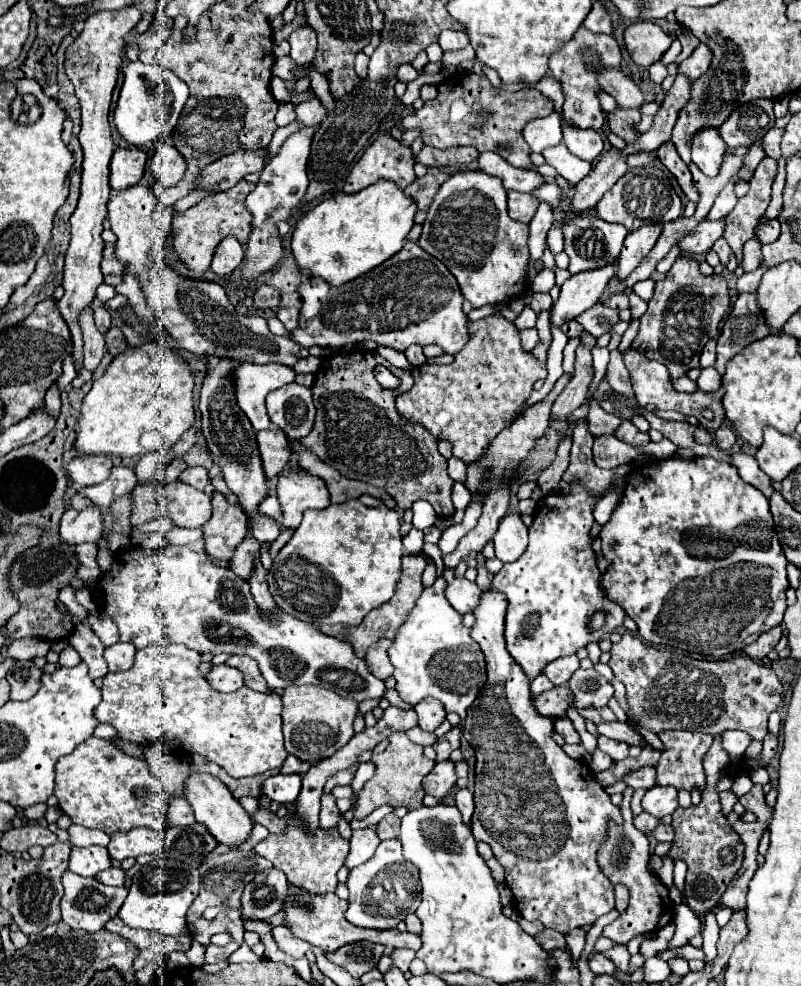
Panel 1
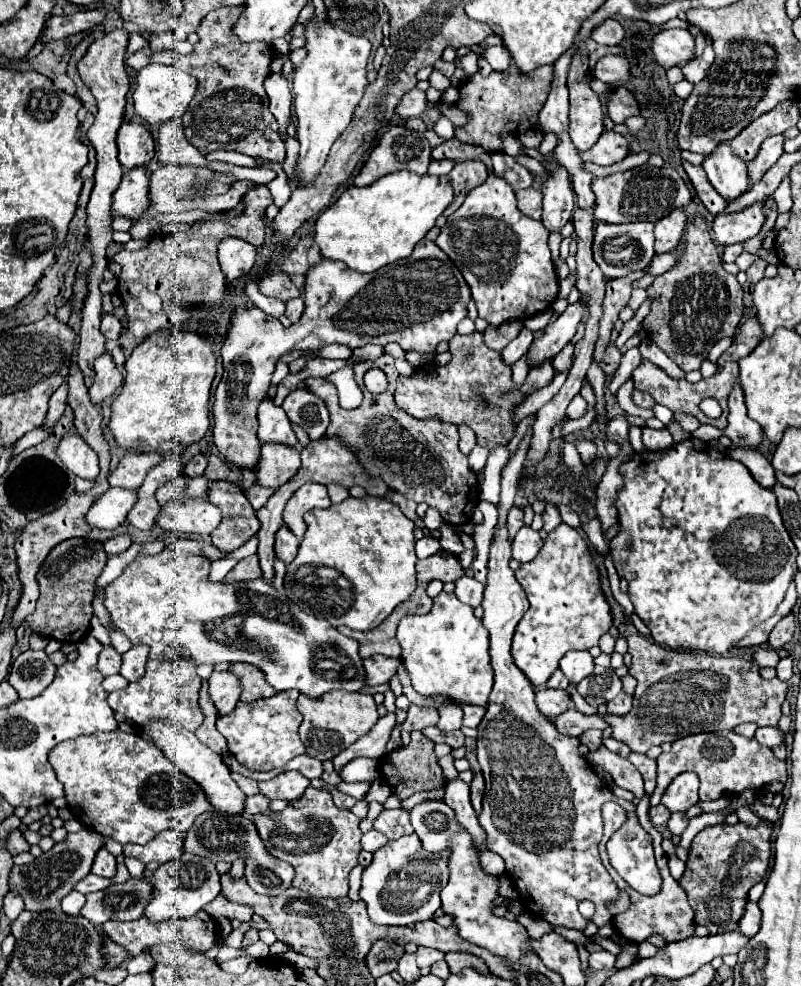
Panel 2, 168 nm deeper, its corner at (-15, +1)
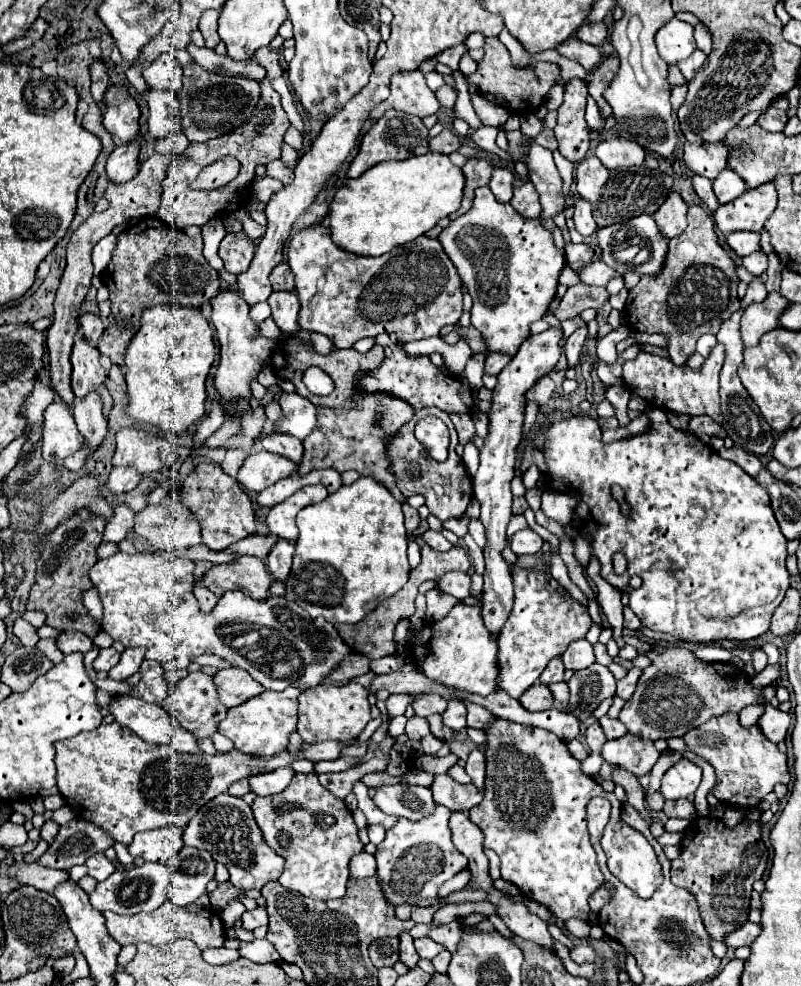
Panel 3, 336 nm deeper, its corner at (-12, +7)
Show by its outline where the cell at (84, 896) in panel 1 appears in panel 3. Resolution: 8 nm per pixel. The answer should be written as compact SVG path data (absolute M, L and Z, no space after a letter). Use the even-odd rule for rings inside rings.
M145 863L131 871L115 871L105 881L97 883L95 891L89 895L91 905L97 911L113 911L119 915L133 915L141 911L155 911L167 899L167 885L171 879L171 871L159 863Z

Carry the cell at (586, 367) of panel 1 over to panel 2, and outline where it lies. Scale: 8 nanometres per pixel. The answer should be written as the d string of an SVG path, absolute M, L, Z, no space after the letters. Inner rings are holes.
M634 271L626 277L620 279L612 279L606 283L606 297L604 297L604 315L600 319L600 339L596 343L596 351L594 351L594 359L600 363L602 355L604 355L604 347L610 341L610 333L612 333L612 323L618 321L618 313L628 305L630 299L630 291L632 291L632 281L644 277L646 271Z

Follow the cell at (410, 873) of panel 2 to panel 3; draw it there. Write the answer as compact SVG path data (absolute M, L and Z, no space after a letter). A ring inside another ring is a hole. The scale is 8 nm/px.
M437 805L437 811L417 823L409 821L409 819L399 819L395 827L391 827L385 835L385 839L377 845L377 853L375 853L375 859L377 859L377 877L379 877L379 885L381 885L381 891L385 895L385 901L393 907L399 907L403 903L409 903L409 905L415 905L417 901L421 899L437 899L437 891L439 887L451 879L455 873L459 873L461 869L467 867L467 859L465 855L461 855L455 847L453 847L453 841L451 841L451 831L447 827L447 821L449 821L449 815L451 811L443 805Z

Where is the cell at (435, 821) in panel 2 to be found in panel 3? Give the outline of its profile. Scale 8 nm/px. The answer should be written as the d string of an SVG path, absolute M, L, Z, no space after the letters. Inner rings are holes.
M379 787L373 801L379 805L381 811L397 817L405 817L409 821L417 821L423 817L433 815L435 801L433 793L427 787Z

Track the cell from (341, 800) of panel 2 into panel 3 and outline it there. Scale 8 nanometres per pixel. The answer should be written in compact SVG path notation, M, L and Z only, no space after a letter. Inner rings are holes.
M371 759L369 763L363 763L363 765L357 765L357 767L351 767L347 771L341 771L341 773L321 773L317 775L319 777L319 783L331 791L333 795L345 799L353 785L365 775L365 773L371 773L371 771L383 771L387 767L387 763L383 759Z

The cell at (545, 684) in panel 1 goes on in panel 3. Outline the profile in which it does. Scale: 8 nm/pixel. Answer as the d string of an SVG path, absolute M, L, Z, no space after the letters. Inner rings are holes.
M555 657L553 661L549 661L549 665L545 667L545 671L541 673L539 681L541 681L543 685L559 683L559 681L563 681L563 671L565 671L565 667L563 667L563 663L561 663L561 657Z

